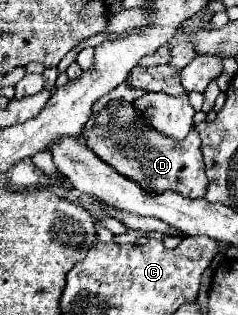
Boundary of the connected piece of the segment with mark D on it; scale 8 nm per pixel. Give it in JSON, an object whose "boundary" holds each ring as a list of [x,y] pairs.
{"boundary":[[[122,103],[122,109],[116,113],[116,117],[110,117],[106,109],[96,115],[96,123],[88,133],[88,147],[118,173],[138,181],[144,189],[170,189],[186,197],[204,197],[206,193],[208,179],[200,153],[200,137],[190,131],[182,143],[174,145],[174,141],[166,141],[166,137],[160,133],[146,129],[140,113],[130,103]]]}

